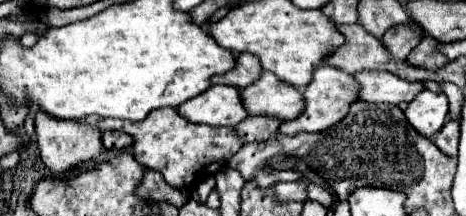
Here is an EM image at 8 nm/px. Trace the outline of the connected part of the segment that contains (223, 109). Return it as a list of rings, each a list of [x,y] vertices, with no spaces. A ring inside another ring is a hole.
[[[213,85],[201,97],[193,97],[181,105],[181,115],[193,123],[205,123],[211,127],[239,125],[249,113],[241,103],[241,95],[235,87]]]

